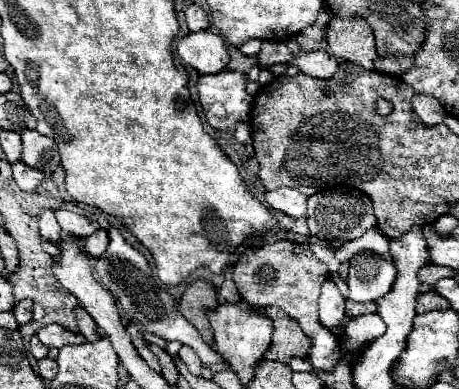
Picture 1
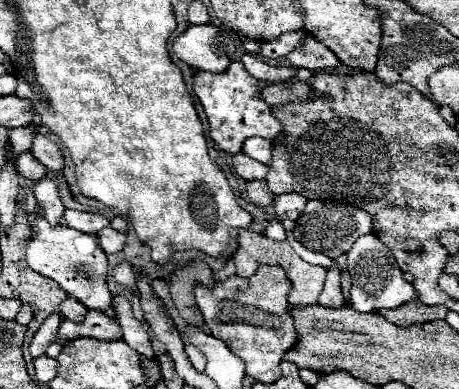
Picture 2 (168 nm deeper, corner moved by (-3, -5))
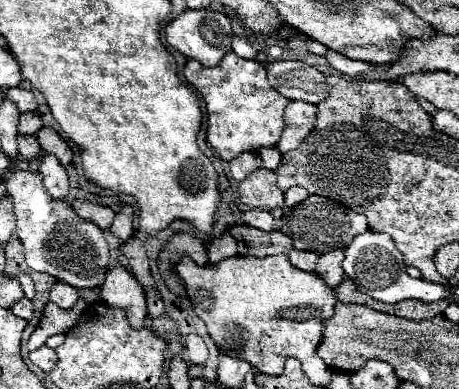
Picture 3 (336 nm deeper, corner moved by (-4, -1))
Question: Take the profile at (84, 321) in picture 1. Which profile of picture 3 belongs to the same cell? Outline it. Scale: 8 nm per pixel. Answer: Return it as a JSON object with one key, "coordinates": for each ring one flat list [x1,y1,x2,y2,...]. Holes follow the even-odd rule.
{"coordinates":[[56,282,50,290,50,300,56,302,60,308,72,308,74,300,78,300,80,292,76,288,70,288,70,284]]}

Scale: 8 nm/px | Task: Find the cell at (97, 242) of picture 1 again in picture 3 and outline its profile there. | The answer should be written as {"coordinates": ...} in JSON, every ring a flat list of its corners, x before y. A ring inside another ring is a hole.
{"coordinates":[[124,204,122,210,116,214,112,226,110,226,110,232,120,238,120,240,128,240,134,232,132,228,132,220,134,220,134,208,130,204]]}

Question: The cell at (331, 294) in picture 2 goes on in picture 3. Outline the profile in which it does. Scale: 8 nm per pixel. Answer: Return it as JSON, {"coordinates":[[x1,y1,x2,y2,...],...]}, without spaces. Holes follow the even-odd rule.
{"coordinates":[[332,250,328,254,322,254,316,262,316,274,322,276,330,286,338,286,344,280,344,270,342,270,342,260,344,252,342,250]]}

